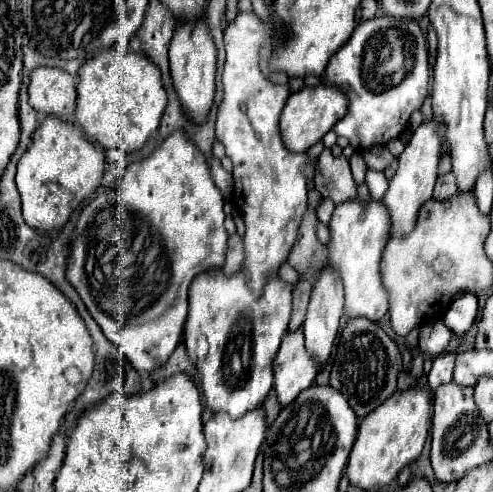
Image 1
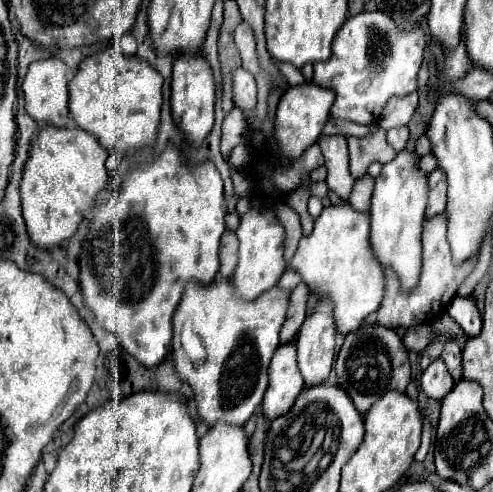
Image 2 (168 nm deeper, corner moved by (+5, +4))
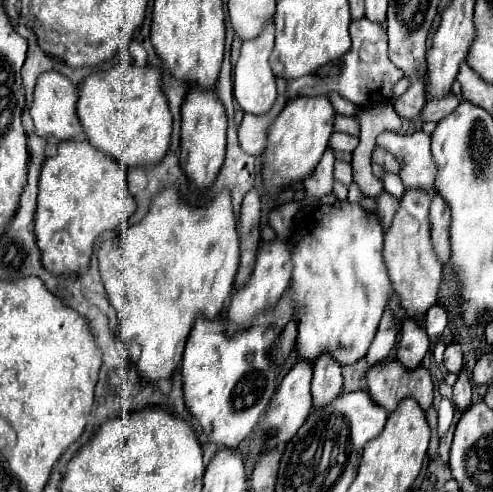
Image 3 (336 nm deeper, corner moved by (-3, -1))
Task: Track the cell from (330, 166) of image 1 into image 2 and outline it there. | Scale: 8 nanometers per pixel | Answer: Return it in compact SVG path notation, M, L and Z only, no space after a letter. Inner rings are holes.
M324 136L318 142L322 156L324 156L324 166L328 170L326 184L332 192L336 192L342 200L350 198L354 178L348 170L348 148L346 148L346 138L342 136Z

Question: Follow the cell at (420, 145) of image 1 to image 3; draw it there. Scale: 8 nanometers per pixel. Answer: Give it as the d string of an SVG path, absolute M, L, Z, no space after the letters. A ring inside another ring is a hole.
M408 189L400 201L402 205L384 239L384 261L390 273L392 289L400 297L400 307L404 313L412 319L424 319L426 311L438 303L438 289L442 281L442 263L434 255L430 243L428 207L432 197L422 189Z

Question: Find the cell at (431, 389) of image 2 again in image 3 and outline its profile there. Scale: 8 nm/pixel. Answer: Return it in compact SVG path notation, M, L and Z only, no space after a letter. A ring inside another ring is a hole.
M462 371L458 375L456 385L452 387L452 403L460 411L466 411L466 407L470 407L470 403L472 403L472 383L470 383L470 377L466 375L466 371Z

